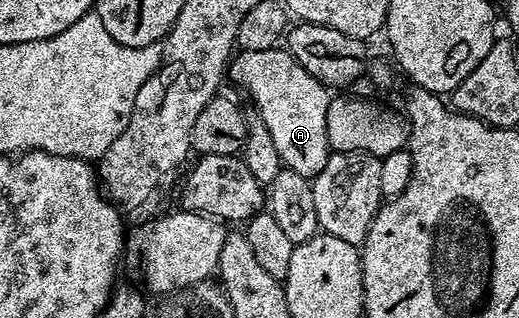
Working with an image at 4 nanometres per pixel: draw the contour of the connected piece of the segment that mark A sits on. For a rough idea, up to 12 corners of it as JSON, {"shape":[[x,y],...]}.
{"shape":[[285,48],[228,66],[283,166],[324,171],[331,90]]}

